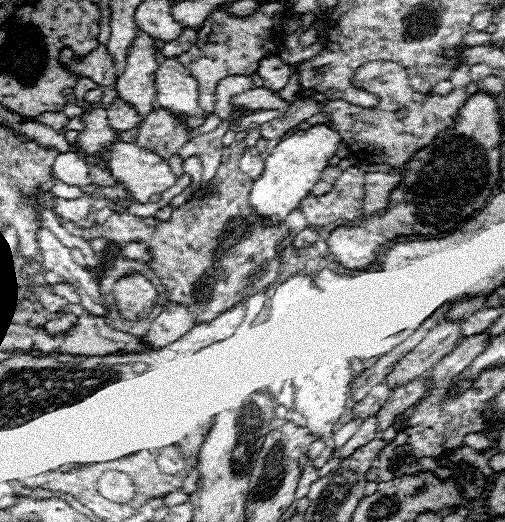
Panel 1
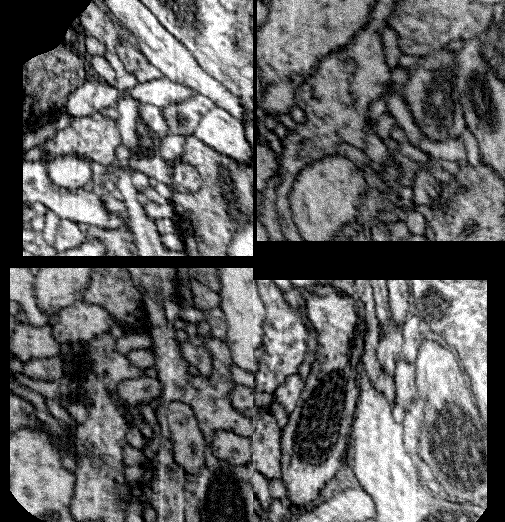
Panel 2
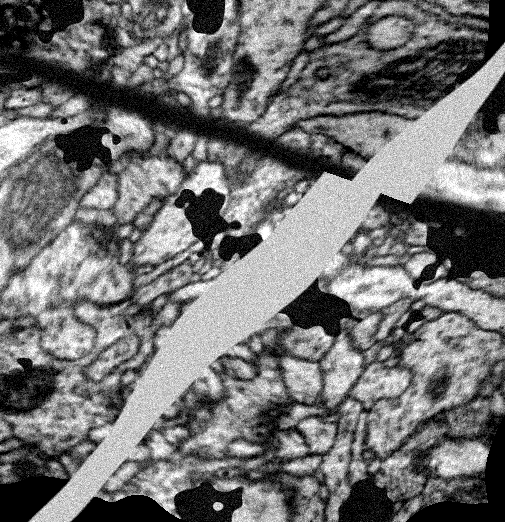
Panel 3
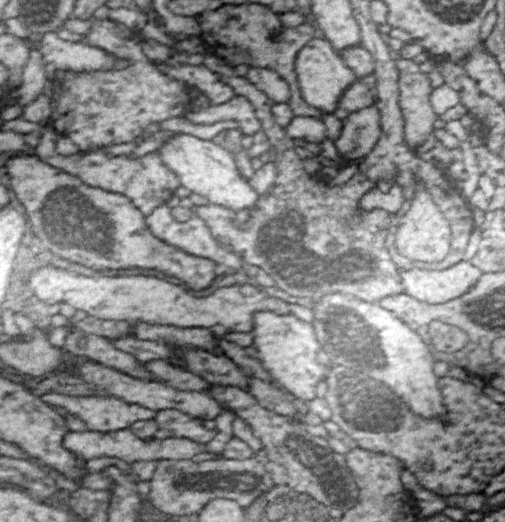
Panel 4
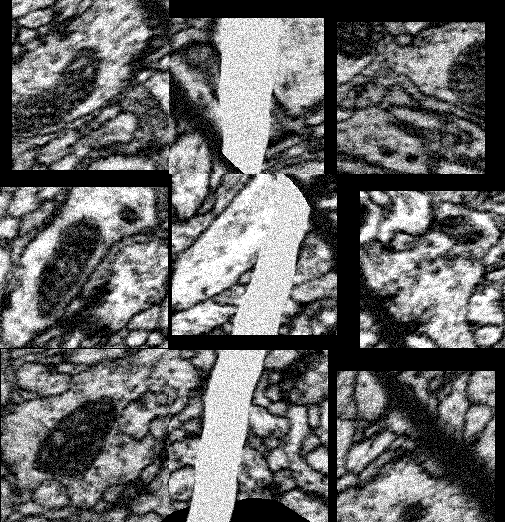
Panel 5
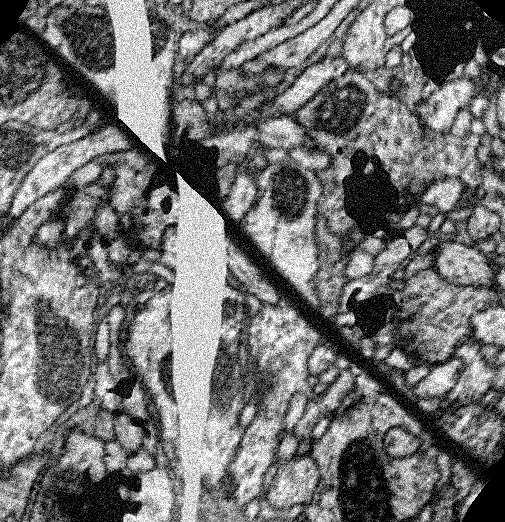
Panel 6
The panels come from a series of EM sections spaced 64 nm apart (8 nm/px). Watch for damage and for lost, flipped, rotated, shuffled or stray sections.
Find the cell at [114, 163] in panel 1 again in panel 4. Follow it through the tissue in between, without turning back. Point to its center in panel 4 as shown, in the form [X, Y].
[360, 132]

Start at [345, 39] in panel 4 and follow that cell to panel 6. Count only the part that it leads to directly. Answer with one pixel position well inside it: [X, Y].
[462, 263]

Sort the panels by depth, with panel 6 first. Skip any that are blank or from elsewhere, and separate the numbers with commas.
6, 5, 2, 3, 1, 4

